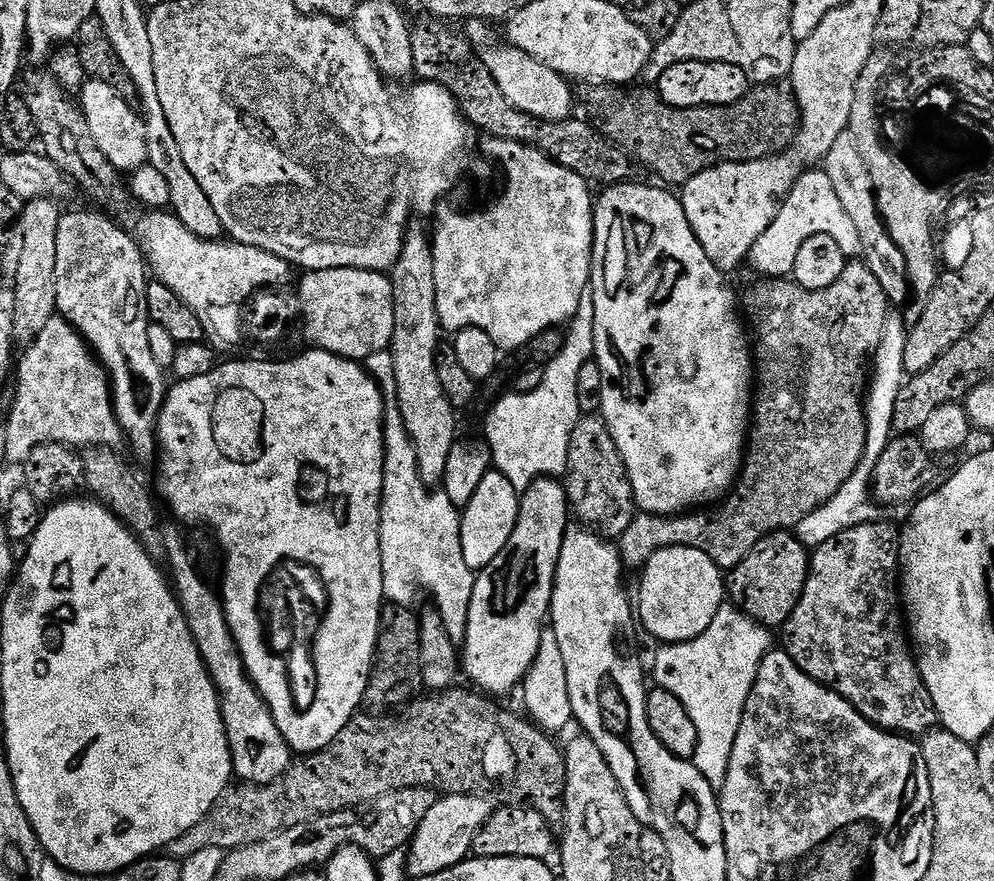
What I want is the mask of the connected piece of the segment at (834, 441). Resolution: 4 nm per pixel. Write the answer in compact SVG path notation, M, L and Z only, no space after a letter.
M863 262L845 263L842 278L838 278L838 282L834 282L834 286L826 286L826 290L818 290L817 292L806 290L801 284L797 284L788 278L764 278L761 280L764 281L761 284L754 285L749 290L748 297L745 300L743 297L742 300L742 308L746 313L747 323L754 333L754 396L756 392L756 404L754 400L750 408L750 431L746 441L746 455L742 471L731 496L727 500L723 501L715 510L709 511L703 518L692 518L681 523L676 528L678 530L676 536L674 536L675 543L694 550L694 554L701 556L707 562L709 569L712 570L716 570L716 568L734 569L742 557L750 554L750 550L754 550L754 546L758 546L758 542L762 542L762 538L771 536L773 532L788 526L784 524L790 523L789 525L791 525L793 522L800 520L802 510L811 509L813 507L811 504L815 500L824 502L835 495L841 484L848 479L857 465L861 463L860 455L864 452L864 426L866 427L866 420L862 415L862 394L856 391L856 384L862 374L862 366L866 358L868 360L873 357L879 348L881 340L883 340L886 323L890 320L890 314L888 314L890 305L886 294L882 290L876 275Z

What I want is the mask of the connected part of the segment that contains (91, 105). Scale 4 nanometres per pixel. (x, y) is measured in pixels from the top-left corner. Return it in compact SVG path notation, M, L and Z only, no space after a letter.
M92 78L79 89L78 103L84 110L84 117L90 126L90 134L94 134L94 142L98 142L98 150L106 154L106 158L121 173L131 174L138 168L148 164L146 150L146 130L141 113L128 105L129 101L106 82Z

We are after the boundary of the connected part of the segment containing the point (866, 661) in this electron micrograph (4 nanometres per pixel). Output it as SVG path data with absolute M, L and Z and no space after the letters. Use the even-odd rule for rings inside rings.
M886 522L854 526L817 546L808 562L804 589L783 629L782 648L806 675L837 692L870 723L888 732L920 738L937 727L938 717L906 635L902 600L898 595L899 567L898 528Z

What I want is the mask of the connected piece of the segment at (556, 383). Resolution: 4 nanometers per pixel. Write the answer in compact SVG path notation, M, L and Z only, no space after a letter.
M591 287L582 290L582 302L578 302L578 314L570 322L570 329L564 337L564 345L560 353L544 368L544 377L538 390L529 392L509 391L500 397L495 404L487 409L488 417L484 420L483 439L492 451L492 462L495 471L500 472L510 482L510 490L514 490L516 497L521 498L529 493L531 487L536 487L540 481L563 481L568 466L568 451L570 450L570 434L574 434L574 426L579 422L580 409L580 375L584 367L593 359L594 346L594 294Z

